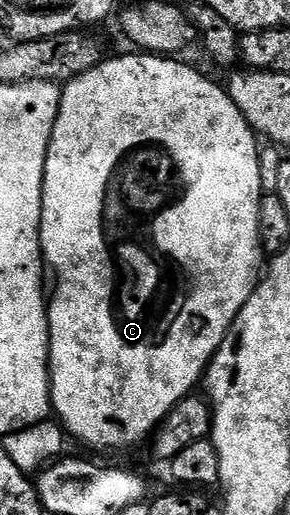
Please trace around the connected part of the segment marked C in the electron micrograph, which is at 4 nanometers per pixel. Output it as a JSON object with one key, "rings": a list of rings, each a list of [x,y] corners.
{"rings":[[[132,52],[124,54],[121,58],[105,57],[100,65],[90,68],[90,72],[82,72],[82,76],[73,78],[63,87],[60,96],[60,107],[54,124],[52,139],[48,145],[46,156],[46,168],[44,169],[44,191],[42,192],[42,216],[40,217],[40,249],[45,263],[56,273],[56,291],[51,291],[47,299],[48,308],[48,379],[52,381],[52,408],[60,426],[69,435],[72,434],[80,442],[93,446],[96,450],[128,450],[136,446],[140,441],[151,439],[155,435],[159,425],[172,409],[187,395],[193,393],[201,385],[204,371],[212,363],[212,357],[218,352],[222,340],[228,335],[228,330],[234,324],[238,312],[242,312],[242,304],[250,300],[250,296],[256,290],[261,280],[262,271],[266,266],[266,255],[263,246],[260,245],[260,229],[258,228],[258,208],[260,200],[265,193],[260,175],[260,152],[261,147],[256,146],[258,141],[247,120],[234,104],[234,100],[223,85],[211,82],[204,74],[199,74],[192,66],[184,62],[175,62],[172,56],[161,56],[156,53]]]}

